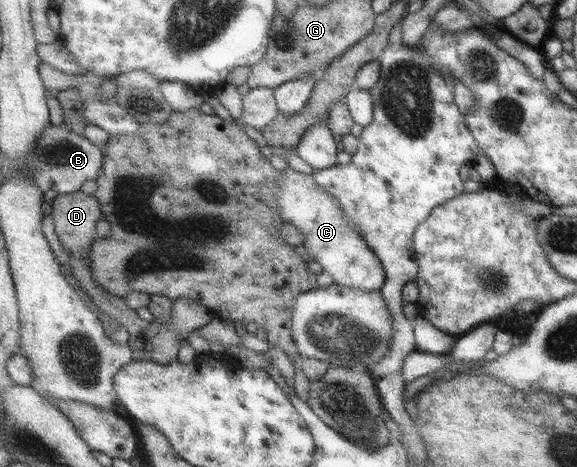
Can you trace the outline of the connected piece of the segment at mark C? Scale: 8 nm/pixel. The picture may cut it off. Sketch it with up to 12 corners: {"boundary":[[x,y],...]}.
{"boundary":[[288,166],[278,203],[336,284],[382,290],[381,257],[314,175]]}

